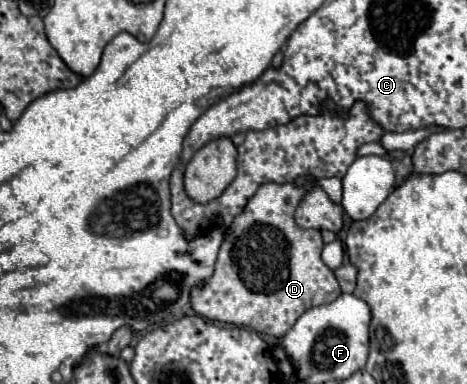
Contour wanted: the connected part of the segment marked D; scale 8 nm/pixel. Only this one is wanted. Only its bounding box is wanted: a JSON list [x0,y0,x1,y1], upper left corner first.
[191,182,341,338]

